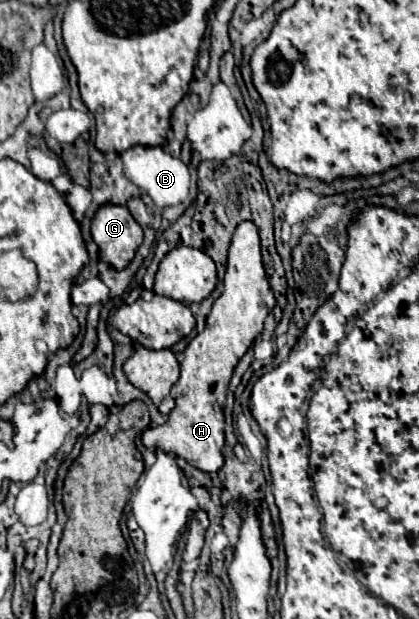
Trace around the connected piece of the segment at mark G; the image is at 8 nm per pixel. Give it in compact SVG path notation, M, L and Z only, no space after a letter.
M103 205L93 217L91 233L99 245L101 261L123 269L143 241L143 229L125 205Z

